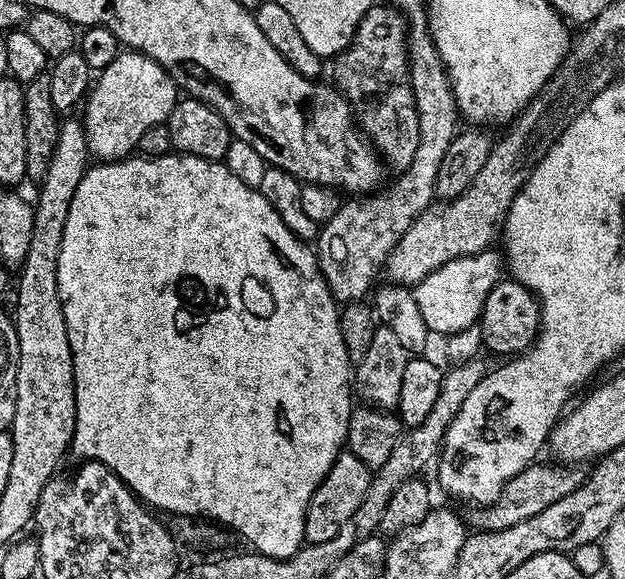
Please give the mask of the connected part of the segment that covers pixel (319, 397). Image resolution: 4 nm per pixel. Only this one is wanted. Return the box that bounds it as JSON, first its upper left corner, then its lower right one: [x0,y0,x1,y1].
[58,151,354,555]

